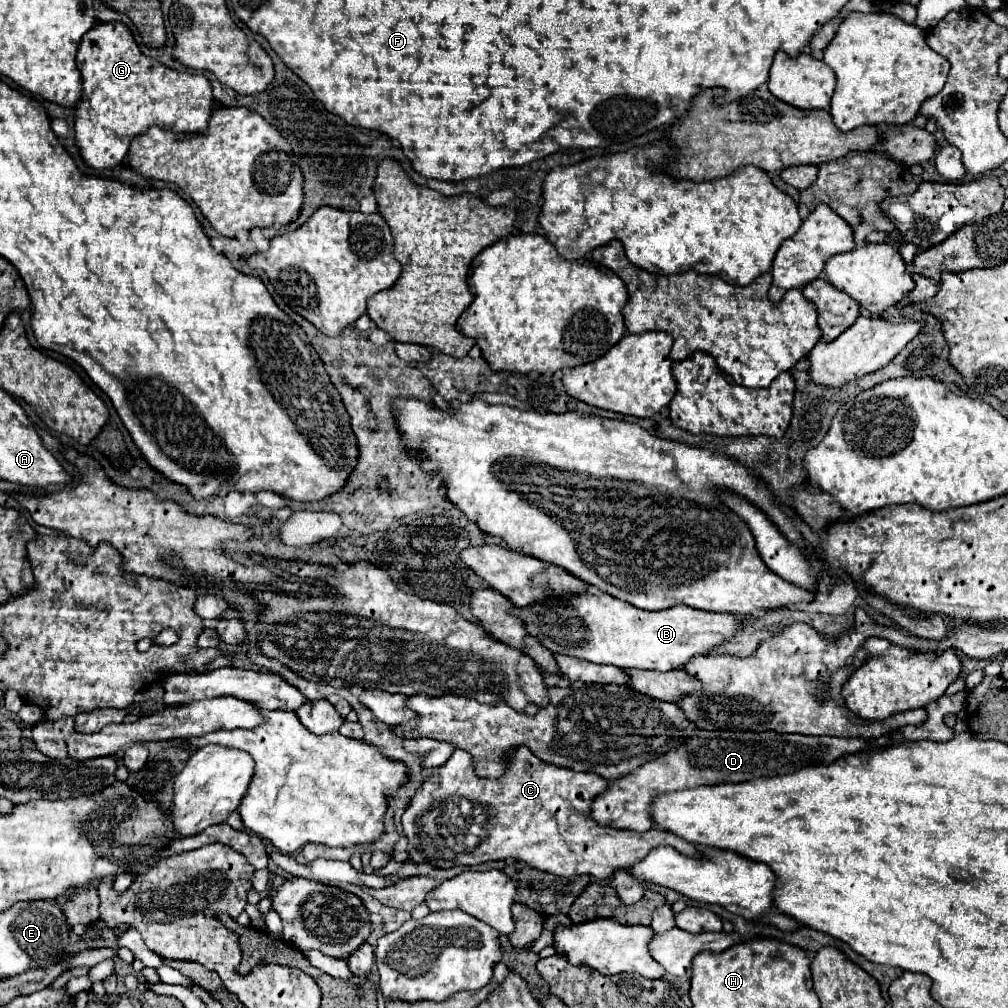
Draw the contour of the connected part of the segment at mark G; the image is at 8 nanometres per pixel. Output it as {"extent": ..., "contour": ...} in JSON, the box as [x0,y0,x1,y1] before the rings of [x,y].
{"extent":[76,22,212,168],"contour":[[[124,22],[96,24],[80,42],[76,56],[82,74],[82,98],[76,106],[76,144],[92,168],[114,168],[126,154],[132,138],[158,126],[174,132],[204,132],[212,114],[212,86],[202,74],[176,72],[144,56]]]}

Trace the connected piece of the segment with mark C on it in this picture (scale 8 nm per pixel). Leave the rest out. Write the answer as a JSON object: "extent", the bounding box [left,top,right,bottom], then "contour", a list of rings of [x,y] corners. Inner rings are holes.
{"extent":[402,745,700,880],"contour":[[[524,745],[512,750],[509,758],[508,770],[504,776],[494,779],[476,778],[476,770],[472,770],[472,754],[466,754],[466,750],[456,750],[444,766],[440,766],[430,778],[424,780],[422,788],[414,794],[408,810],[402,816],[412,862],[416,864],[430,862],[438,868],[452,868],[460,864],[472,866],[472,864],[482,864],[486,860],[516,858],[556,876],[590,874],[600,880],[610,880],[616,870],[620,868],[630,870],[656,846],[672,846],[686,856],[700,854],[696,844],[662,828],[650,828],[648,832],[638,834],[628,830],[604,828],[596,824],[590,816],[592,802],[596,800],[596,796],[602,794],[602,790],[610,786],[610,782],[606,778],[600,778],[600,774],[576,772],[546,764],[538,760]],[[464,800],[468,802],[466,808],[460,806]]]}

